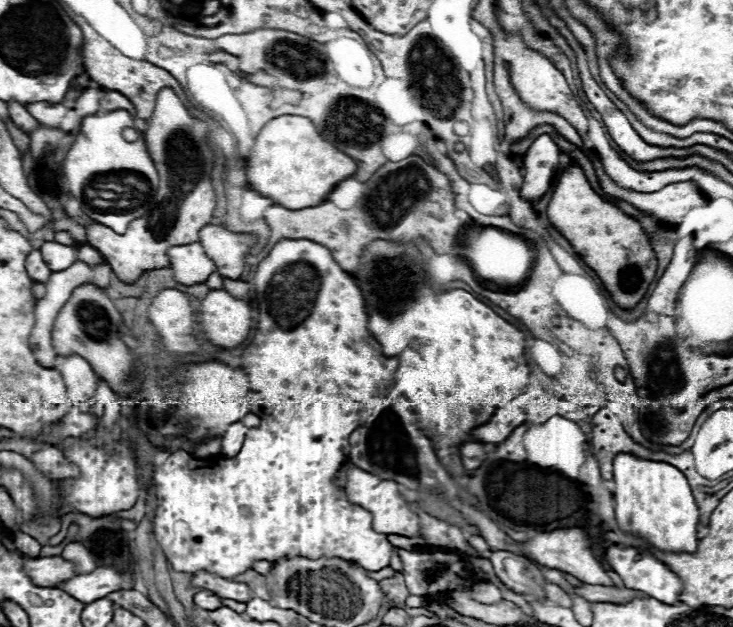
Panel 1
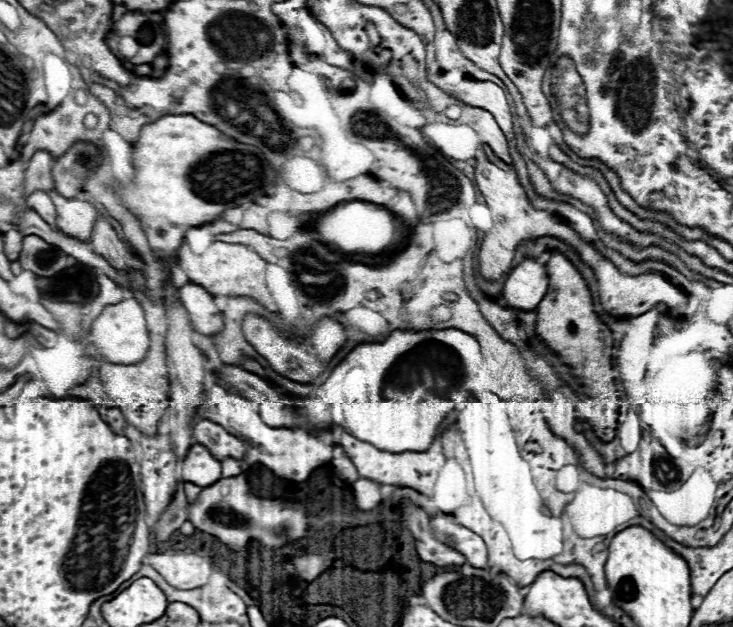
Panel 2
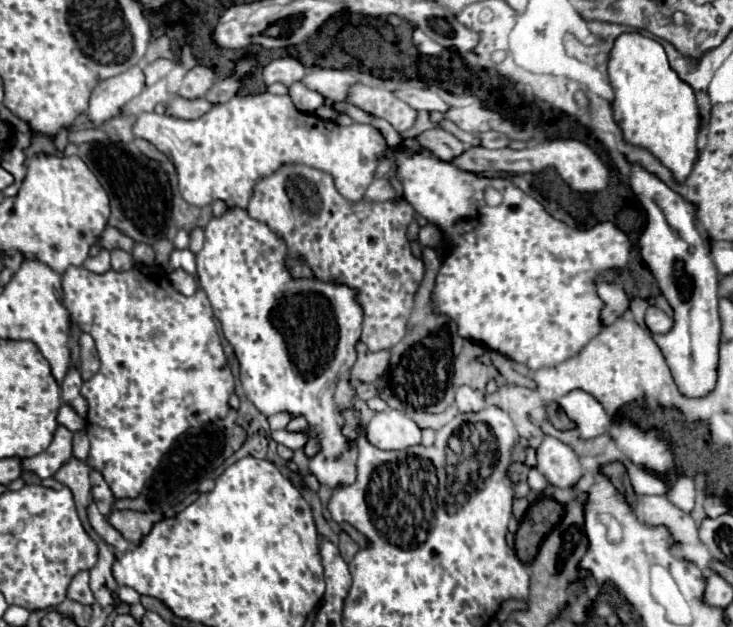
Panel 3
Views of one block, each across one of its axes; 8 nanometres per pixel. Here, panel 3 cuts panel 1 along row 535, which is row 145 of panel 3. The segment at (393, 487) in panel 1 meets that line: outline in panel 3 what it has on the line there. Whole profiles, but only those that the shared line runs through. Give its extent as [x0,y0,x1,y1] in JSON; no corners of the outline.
[382,138,630,370]

